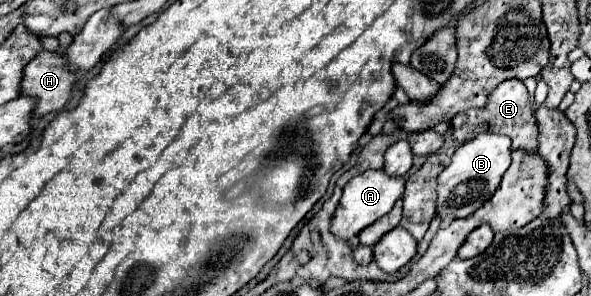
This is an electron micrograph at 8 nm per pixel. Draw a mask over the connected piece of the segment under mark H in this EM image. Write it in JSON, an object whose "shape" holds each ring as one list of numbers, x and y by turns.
{"shape":[[41,51,37,59,31,59,25,65,21,95,35,97,33,117,43,117,51,111,61,111,71,99,75,79,67,69,63,55]]}

